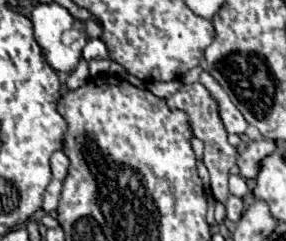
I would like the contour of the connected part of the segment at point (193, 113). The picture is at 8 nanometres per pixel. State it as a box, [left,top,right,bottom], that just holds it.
[167,82,237,202]

